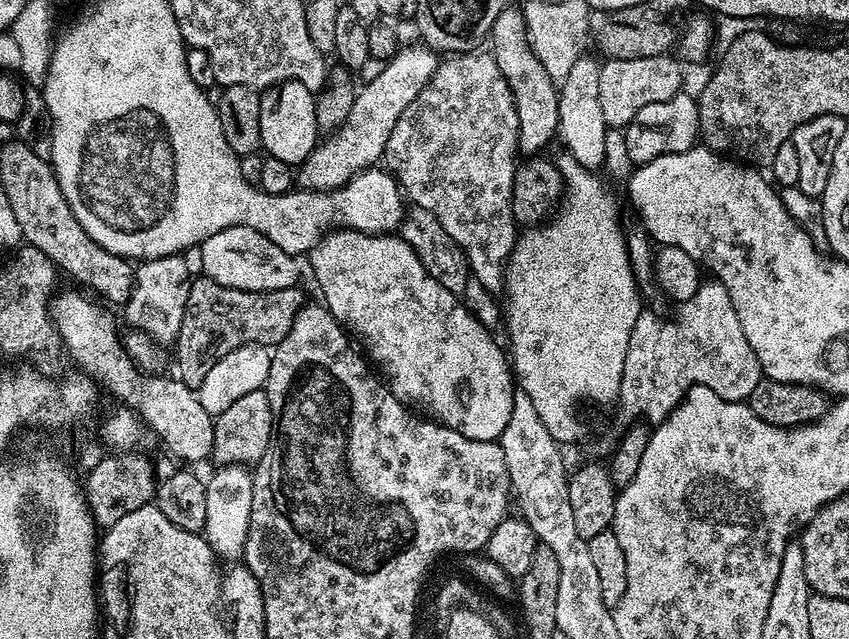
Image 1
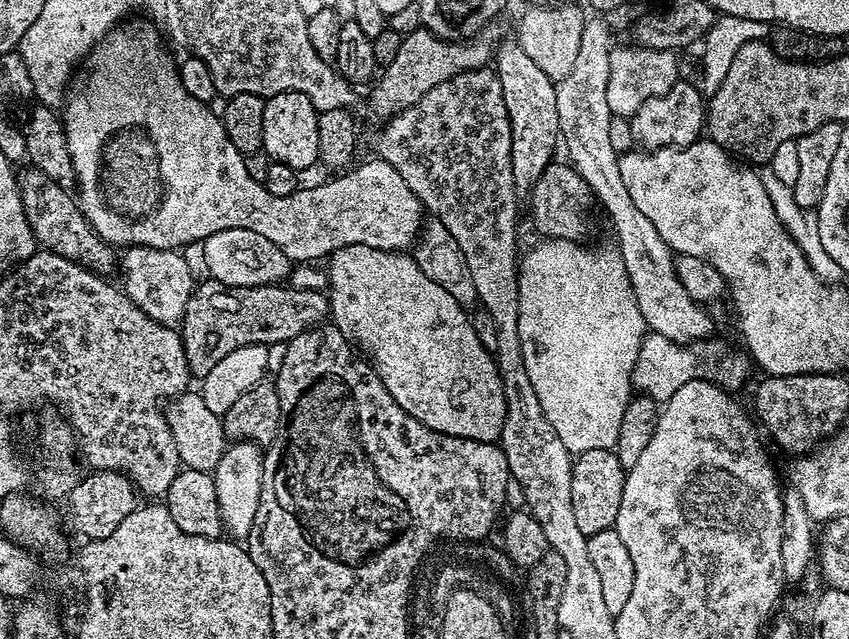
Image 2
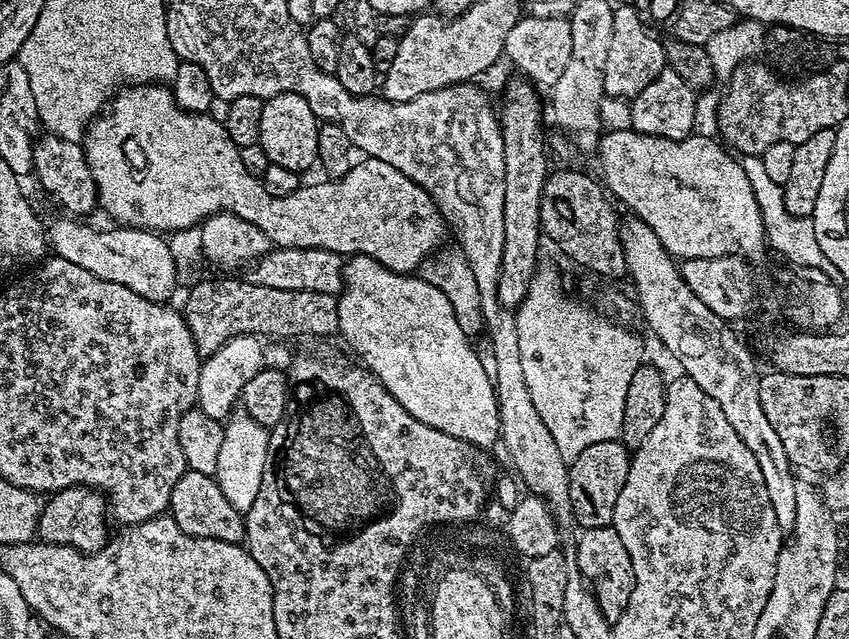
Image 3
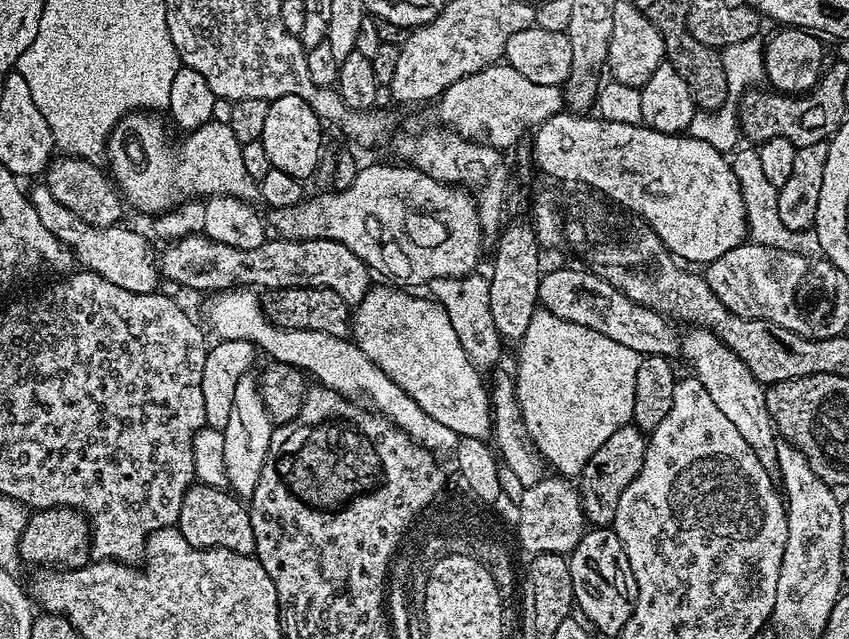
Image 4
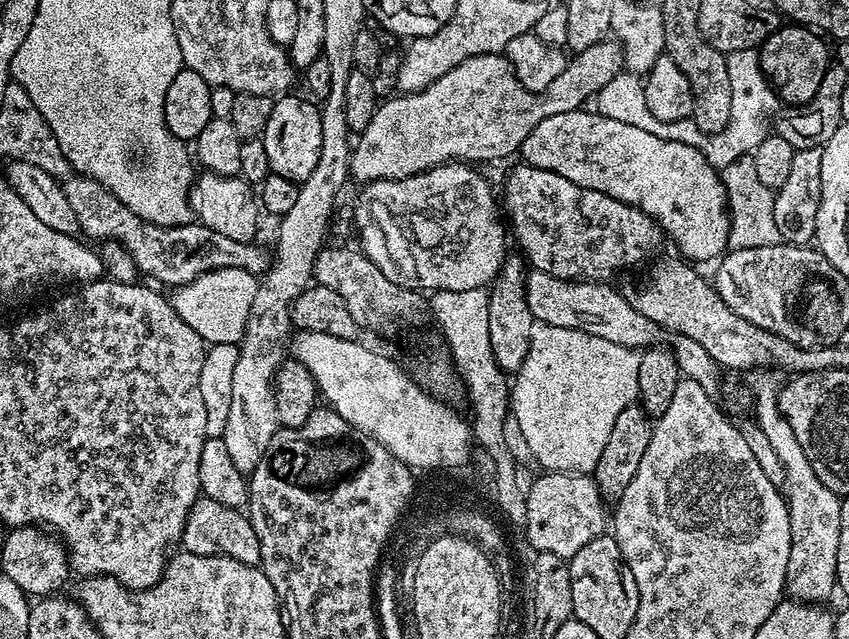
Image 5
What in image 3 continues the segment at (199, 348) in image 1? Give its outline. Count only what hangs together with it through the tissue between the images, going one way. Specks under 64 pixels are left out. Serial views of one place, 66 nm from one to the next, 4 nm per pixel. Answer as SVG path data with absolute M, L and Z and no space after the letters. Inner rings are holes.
M247 279L204 280L192 288L188 301L182 307L184 320L194 334L194 346L201 358L214 354L235 336L277 336L288 340L291 336L333 336L340 331L338 326L338 299L330 294L318 294L314 290L274 290L274 286L249 284Z

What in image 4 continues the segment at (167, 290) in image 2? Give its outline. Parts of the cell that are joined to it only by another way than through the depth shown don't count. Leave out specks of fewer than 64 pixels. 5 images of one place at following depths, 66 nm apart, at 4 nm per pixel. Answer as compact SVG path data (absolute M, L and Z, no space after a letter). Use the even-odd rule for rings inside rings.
M37 183L36 189L31 189L30 199L34 210L38 210L38 219L58 242L62 242L74 257L75 263L81 269L98 274L106 278L106 282L114 282L114 286L122 286L122 290L134 290L135 292L155 292L161 283L162 277L158 267L158 256L148 245L148 240L140 232L132 228L124 228L120 224L102 226L90 226L90 222L82 222L78 214L66 210L54 194L44 183Z

